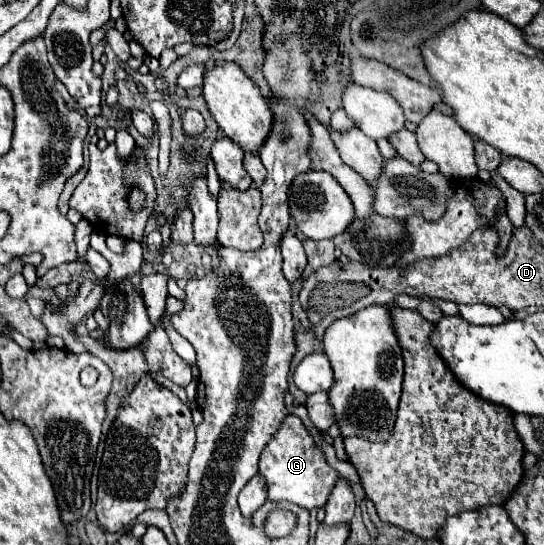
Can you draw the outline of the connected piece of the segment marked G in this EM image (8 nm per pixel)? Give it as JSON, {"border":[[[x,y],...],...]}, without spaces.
{"border":[[[286,415],[280,429],[270,439],[260,457],[260,475],[268,485],[268,499],[290,501],[306,509],[320,509],[326,505],[338,473],[326,463],[324,453],[316,447],[308,429],[296,415]]]}

